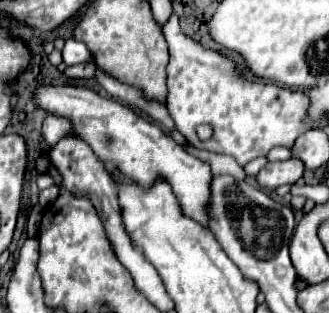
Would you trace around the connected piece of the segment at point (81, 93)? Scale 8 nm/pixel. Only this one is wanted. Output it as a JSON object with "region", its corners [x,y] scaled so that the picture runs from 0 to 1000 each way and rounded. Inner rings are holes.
{"region":[[[116,272],[103,284],[103,323],[122,348],[213,380],[231,431],[255,444],[316,521],[353,527],[419,591],[456,597],[474,585],[474,572],[498,572],[505,585],[517,585],[553,681],[614,725],[638,725],[638,527],[608,514],[602,502],[584,502],[517,431],[505,431],[486,399],[413,367],[401,348],[347,316],[304,310],[267,278]]]}

